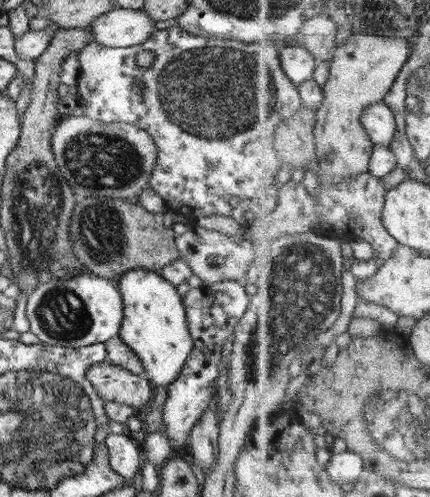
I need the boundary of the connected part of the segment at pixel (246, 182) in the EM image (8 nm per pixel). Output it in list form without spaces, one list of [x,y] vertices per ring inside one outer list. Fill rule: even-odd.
[[[176,24],[165,30],[156,29],[146,41],[136,46],[107,47],[92,41],[81,48],[77,60],[79,68],[75,84],[77,88],[76,101],[82,108],[82,114],[103,123],[122,122],[136,126],[152,137],[155,146],[155,161],[149,176],[149,187],[162,198],[167,210],[179,214],[182,218],[186,216],[186,218],[191,217],[195,220],[207,216],[227,216],[231,218],[233,225],[239,232],[261,235],[264,219],[269,218],[271,213],[277,209],[282,180],[287,176],[284,172],[280,172],[280,168],[284,164],[280,164],[278,151],[274,148],[272,138],[281,126],[281,122],[292,117],[302,106],[303,101],[298,85],[292,82],[282,69],[280,49],[274,42],[243,43],[236,39],[226,41],[220,38],[192,36],[192,34],[184,32],[182,28],[178,28]],[[140,51],[150,51],[154,55],[154,62],[142,70],[136,66],[136,60],[134,60]],[[137,82],[141,82],[140,88],[135,85]]]

